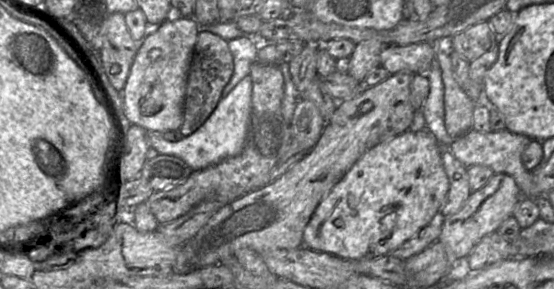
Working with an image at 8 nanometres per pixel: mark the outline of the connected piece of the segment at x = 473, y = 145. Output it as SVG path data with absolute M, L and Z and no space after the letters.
M471 128L468 132L455 139L449 149L452 154L467 168L474 165L483 165L491 168L494 173L510 175L526 198L538 198L538 188L534 183L533 174L522 163L522 153L532 139L526 135L516 134L507 129L481 133Z

